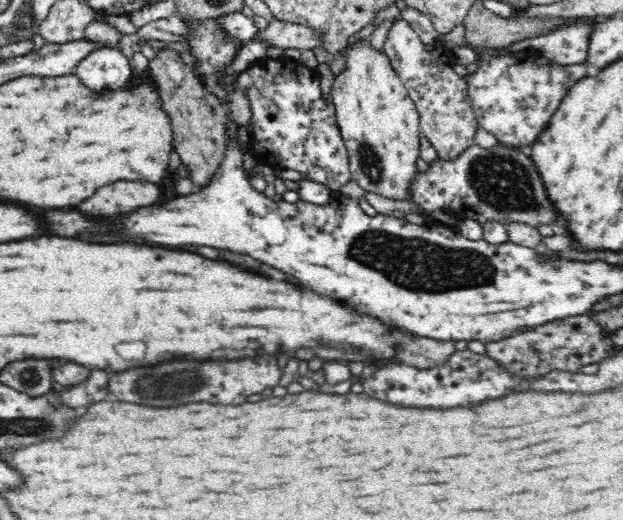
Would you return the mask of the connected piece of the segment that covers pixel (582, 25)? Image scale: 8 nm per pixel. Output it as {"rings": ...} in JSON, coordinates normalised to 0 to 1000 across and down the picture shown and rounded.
{"rings":[[[944,33],[928,35],[917,42],[892,48],[886,62],[819,87],[819,96],[864,96],[870,106],[892,119],[896,125],[937,121],[945,90],[945,73],[952,52],[973,35]]]}

